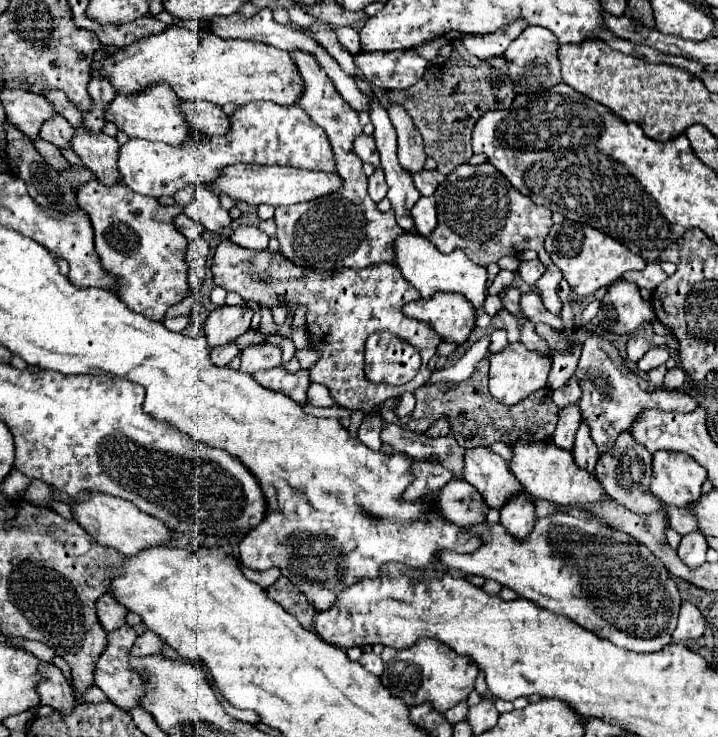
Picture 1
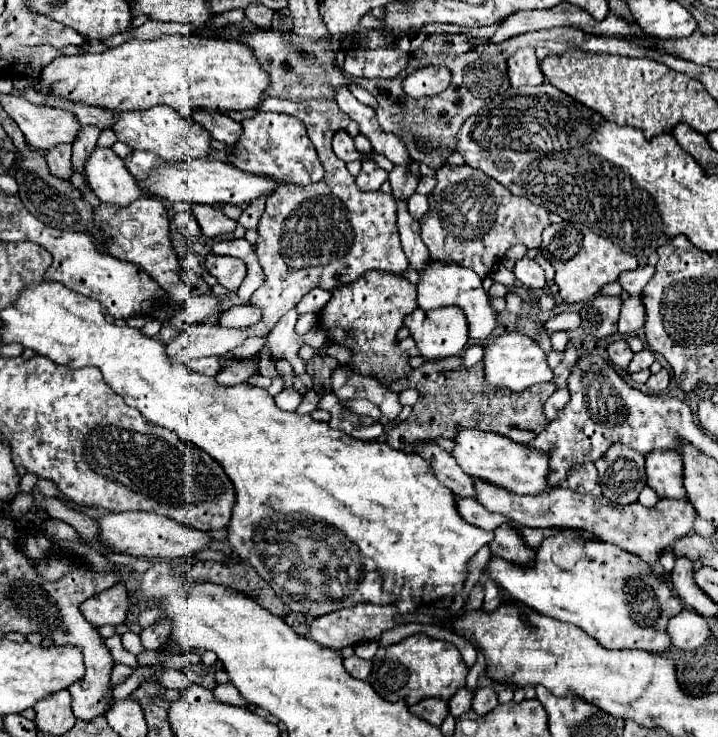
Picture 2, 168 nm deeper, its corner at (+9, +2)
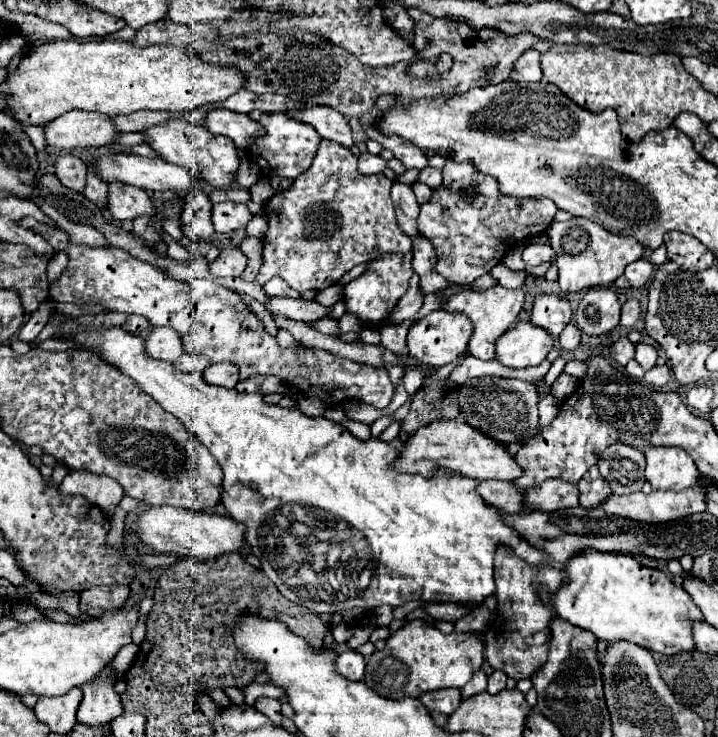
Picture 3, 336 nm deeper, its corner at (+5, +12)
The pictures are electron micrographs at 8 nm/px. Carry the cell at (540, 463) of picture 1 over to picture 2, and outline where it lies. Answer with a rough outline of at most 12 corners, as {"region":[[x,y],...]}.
{"region":[[461,430],[461,470],[515,494],[541,494],[549,458],[499,434]]}

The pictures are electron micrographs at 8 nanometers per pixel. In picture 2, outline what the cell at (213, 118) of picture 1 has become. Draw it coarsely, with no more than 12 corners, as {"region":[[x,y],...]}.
{"region":[[193,114],[211,138],[233,144],[243,126],[227,114]]}

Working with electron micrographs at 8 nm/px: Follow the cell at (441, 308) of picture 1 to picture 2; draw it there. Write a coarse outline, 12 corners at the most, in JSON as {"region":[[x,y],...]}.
{"region":[[417,308],[405,326],[419,356],[459,356],[469,340],[465,314]]}

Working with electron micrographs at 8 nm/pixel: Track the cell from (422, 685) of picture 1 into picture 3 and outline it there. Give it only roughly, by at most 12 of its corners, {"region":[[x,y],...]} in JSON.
{"region":[[411,620],[367,658],[385,698],[461,688],[483,638]]}

